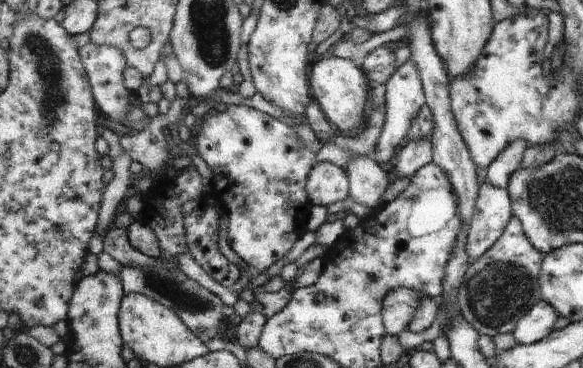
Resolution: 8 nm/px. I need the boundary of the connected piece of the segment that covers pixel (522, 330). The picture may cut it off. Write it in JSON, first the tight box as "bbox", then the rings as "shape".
{"bbox":[511,301,558,345],"shape":[[[539,301],[514,326],[511,334],[516,345],[532,345],[546,339],[557,318],[558,313],[548,303]]]}

